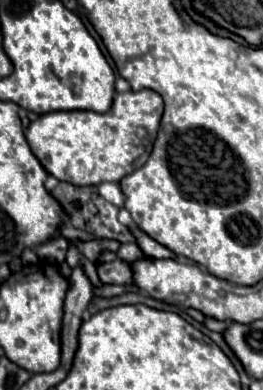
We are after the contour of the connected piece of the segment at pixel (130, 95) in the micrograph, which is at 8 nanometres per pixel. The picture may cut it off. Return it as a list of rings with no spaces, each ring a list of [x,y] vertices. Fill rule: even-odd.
[[[151,89],[143,91],[125,91],[117,93],[111,109],[107,113],[95,113],[95,111],[53,111],[37,117],[29,129],[25,131],[27,143],[35,157],[41,161],[45,171],[59,181],[67,181],[73,185],[99,185],[105,181],[121,181],[125,175],[133,173],[135,169],[143,167],[149,159],[153,141],[157,137],[159,121],[163,113],[163,99],[159,93]],[[139,129],[145,131],[143,137],[139,137]]]

